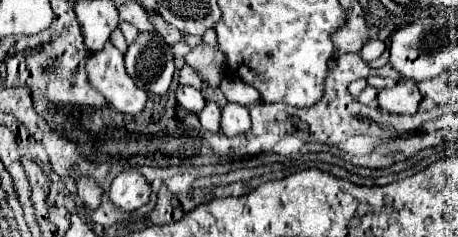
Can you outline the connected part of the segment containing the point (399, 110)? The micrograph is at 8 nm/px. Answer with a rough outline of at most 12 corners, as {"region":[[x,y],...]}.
{"region":[[417,84],[381,90],[379,106],[389,114],[417,114],[423,98]]}

